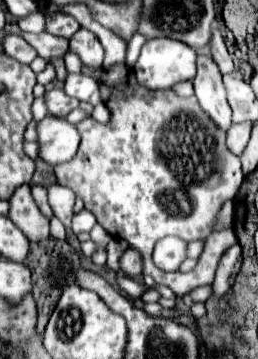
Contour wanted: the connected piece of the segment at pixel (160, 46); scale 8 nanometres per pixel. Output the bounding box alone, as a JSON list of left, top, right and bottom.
[134,39,196,89]

